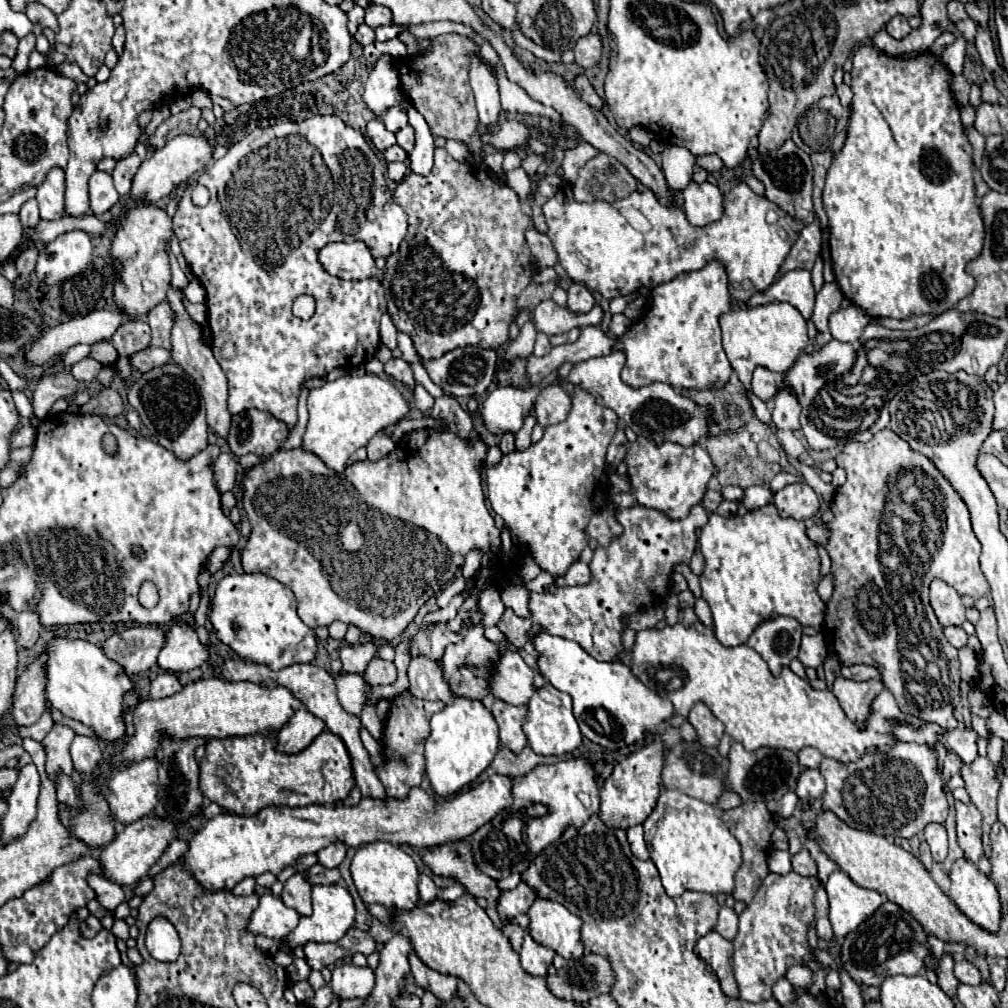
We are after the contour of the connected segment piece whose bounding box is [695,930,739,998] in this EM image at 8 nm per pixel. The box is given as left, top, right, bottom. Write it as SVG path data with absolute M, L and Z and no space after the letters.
M711 930L699 942L695 944L695 952L715 970L721 982L721 990L727 998L737 998L739 990L735 984L735 976L731 972L731 956L733 956L733 944L725 940L721 934Z

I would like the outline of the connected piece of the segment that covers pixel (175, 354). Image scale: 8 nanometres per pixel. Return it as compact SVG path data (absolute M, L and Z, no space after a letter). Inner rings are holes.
M169 286L167 290L167 302L171 306L171 314L173 314L173 330L171 330L171 358L175 364L179 364L201 388L203 392L203 400L207 406L207 424L209 428L219 434L219 436L227 436L229 424L231 424L231 414L227 412L227 378L219 366L219 362L215 360L211 348L207 344L203 344L201 338L201 326L189 316L189 312L185 310L183 304L183 290L177 286Z

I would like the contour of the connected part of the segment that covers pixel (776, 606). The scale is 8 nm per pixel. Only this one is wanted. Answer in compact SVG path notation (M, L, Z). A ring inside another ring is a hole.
M773 502L763 508L751 510L745 516L721 516L717 512L711 512L707 526L703 526L699 534L699 550L705 556L705 570L699 576L701 590L713 612L715 636L723 646L745 644L751 632L763 620L775 616L791 616L799 620L799 624L813 626L817 632L821 632L825 602L817 594L817 586L821 580L819 552L817 546L805 536L805 524L801 520L779 516L779 510Z

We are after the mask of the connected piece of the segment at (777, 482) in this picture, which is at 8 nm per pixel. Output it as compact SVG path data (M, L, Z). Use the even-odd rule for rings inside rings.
M779 472L773 480L771 480L771 490L773 492L779 492L783 490L787 484L797 484L797 482L805 482L801 476L793 476L789 472Z

